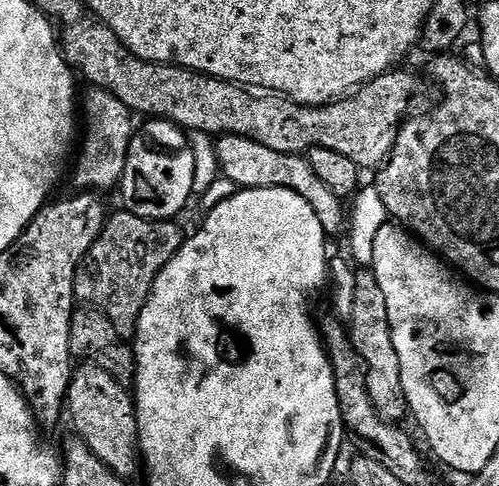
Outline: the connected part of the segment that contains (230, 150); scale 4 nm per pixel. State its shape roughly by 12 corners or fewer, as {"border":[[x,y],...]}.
{"border":[[219,136],[221,176],[239,189],[292,189],[327,234],[343,232],[343,198],[305,156],[252,137]]}

